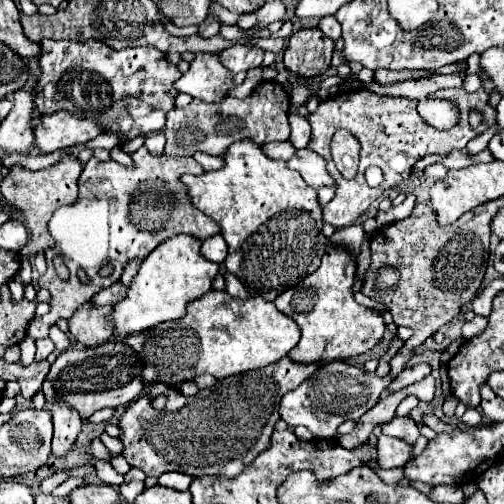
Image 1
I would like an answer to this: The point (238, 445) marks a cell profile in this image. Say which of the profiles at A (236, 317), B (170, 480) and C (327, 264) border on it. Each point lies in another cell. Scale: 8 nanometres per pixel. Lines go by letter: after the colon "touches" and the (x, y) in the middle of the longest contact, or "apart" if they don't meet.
A: touches (253, 369)
B: touches (176, 471)
C: touches (302, 362)

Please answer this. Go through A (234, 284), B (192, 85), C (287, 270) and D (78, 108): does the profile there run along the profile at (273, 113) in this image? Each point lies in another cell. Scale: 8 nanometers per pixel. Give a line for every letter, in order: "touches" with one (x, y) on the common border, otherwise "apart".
A: apart
B: touches (209, 102)
C: touches (239, 141)
D: touches (165, 117)

